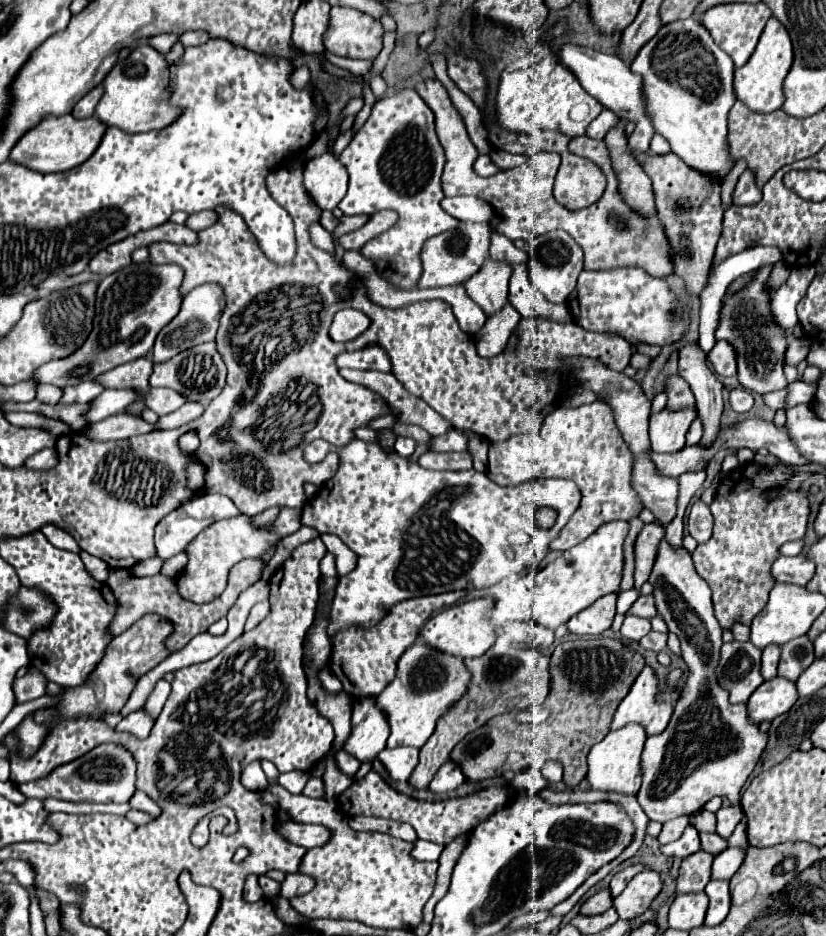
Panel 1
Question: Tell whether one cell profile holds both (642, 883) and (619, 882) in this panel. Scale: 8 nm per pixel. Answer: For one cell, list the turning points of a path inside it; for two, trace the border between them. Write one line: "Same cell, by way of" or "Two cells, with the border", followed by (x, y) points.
Two cells, with the border (614, 899), (621, 894), (627, 887), (627, 884), (637, 874), (646, 872), (651, 868)

